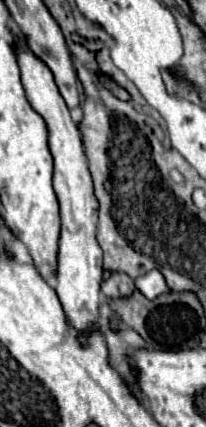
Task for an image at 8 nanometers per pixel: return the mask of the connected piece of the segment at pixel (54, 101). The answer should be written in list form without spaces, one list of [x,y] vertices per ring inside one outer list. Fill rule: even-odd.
[[[29,49],[19,53],[21,81],[27,93],[31,107],[45,119],[49,129],[49,149],[55,161],[53,171],[53,189],[61,207],[61,235],[59,235],[59,253],[57,253],[57,295],[67,313],[69,323],[81,331],[83,339],[87,327],[99,321],[99,285],[103,279],[103,259],[101,247],[95,239],[97,229],[97,199],[93,195],[93,183],[87,169],[87,159],[81,145],[81,135],[73,123],[69,109],[53,81],[49,67],[37,59]]]

